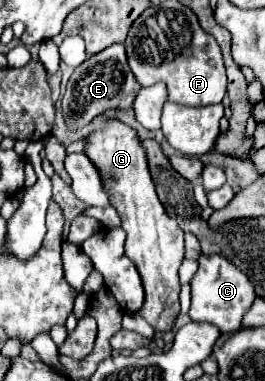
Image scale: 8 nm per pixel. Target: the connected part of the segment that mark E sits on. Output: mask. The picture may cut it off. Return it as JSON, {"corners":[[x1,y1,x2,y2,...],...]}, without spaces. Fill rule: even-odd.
{"corners":[[113,44,93,56,89,56,81,66,75,68,73,76,67,82,65,94,61,98,61,108,63,108,63,118,69,130,77,130,87,126,93,118,99,114,119,108,127,110,131,108,137,92,139,92,139,82,135,80,127,56,125,56,125,46,123,44]]}

